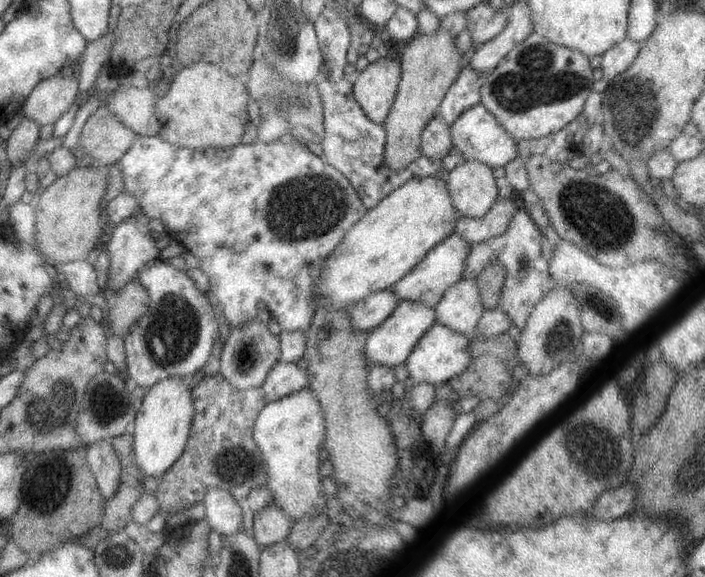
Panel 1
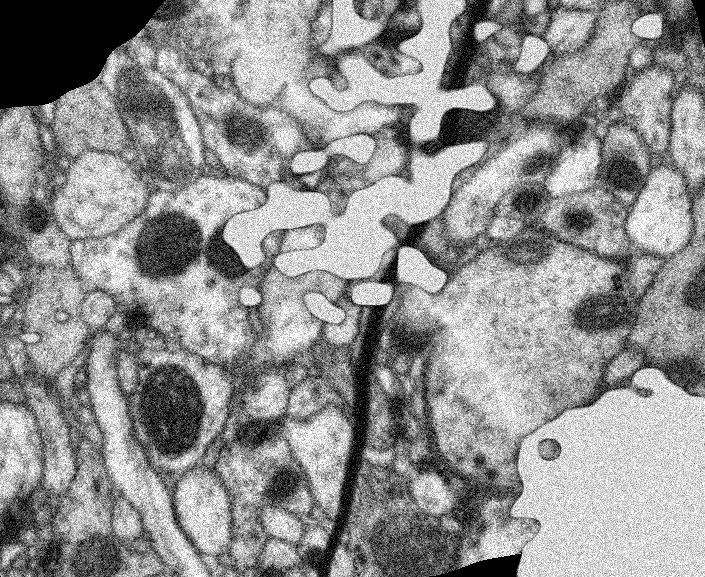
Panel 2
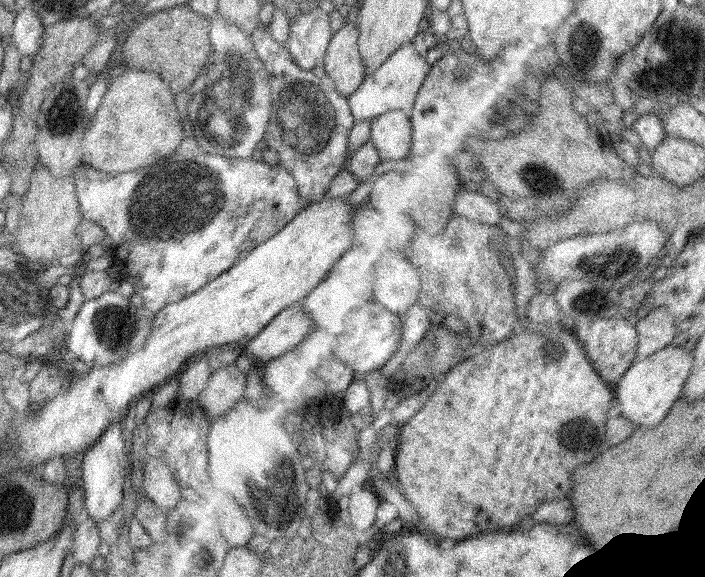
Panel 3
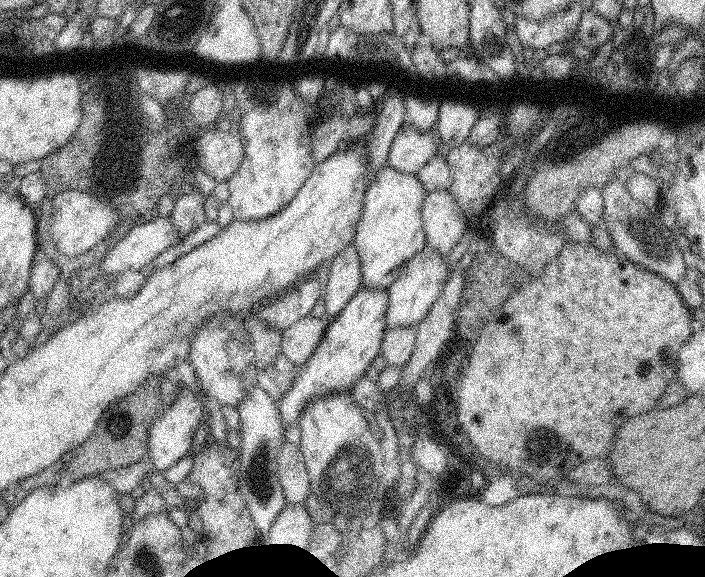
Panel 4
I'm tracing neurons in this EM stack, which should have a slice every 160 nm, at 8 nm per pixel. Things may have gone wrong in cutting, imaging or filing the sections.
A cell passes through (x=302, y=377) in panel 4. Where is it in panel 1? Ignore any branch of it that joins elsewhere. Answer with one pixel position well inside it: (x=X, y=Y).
(x=389, y=343)

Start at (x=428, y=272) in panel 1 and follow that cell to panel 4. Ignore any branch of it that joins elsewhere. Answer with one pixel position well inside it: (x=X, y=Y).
(x=391, y=226)

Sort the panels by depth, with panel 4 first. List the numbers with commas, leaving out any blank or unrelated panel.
4, 3, 2, 1

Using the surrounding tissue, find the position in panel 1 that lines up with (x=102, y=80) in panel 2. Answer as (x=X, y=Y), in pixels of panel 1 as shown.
(x=257, y=9)

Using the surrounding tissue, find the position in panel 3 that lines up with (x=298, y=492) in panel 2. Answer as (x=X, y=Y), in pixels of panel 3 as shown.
(x=204, y=475)

